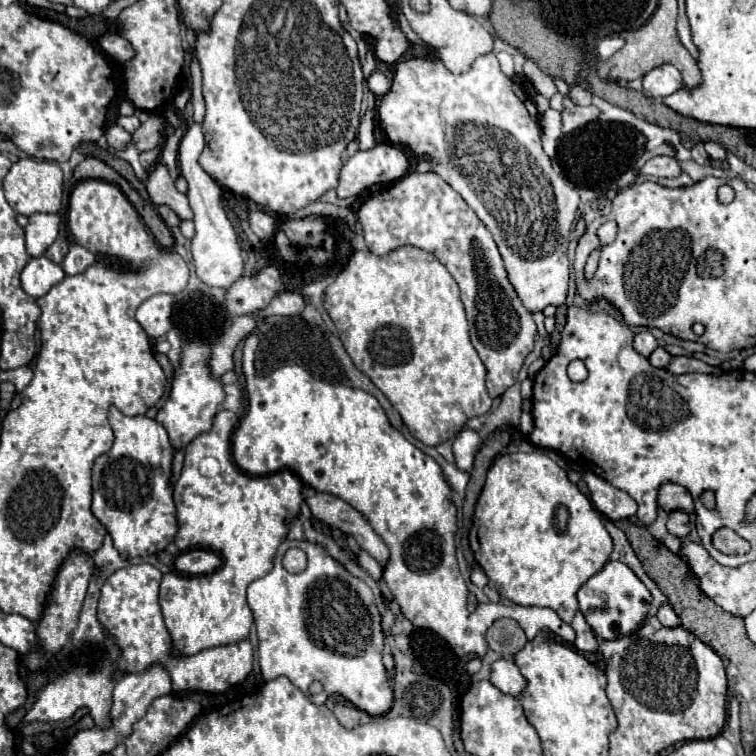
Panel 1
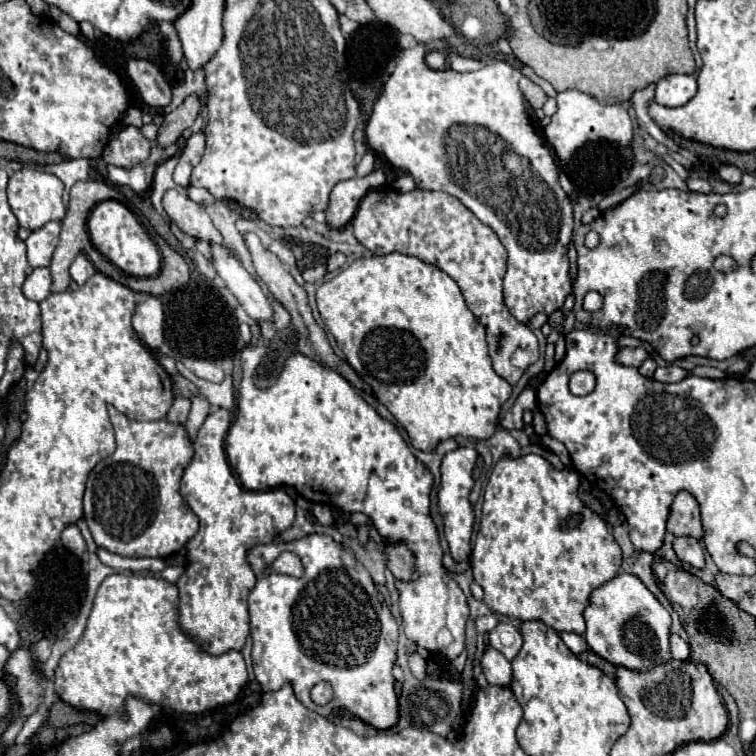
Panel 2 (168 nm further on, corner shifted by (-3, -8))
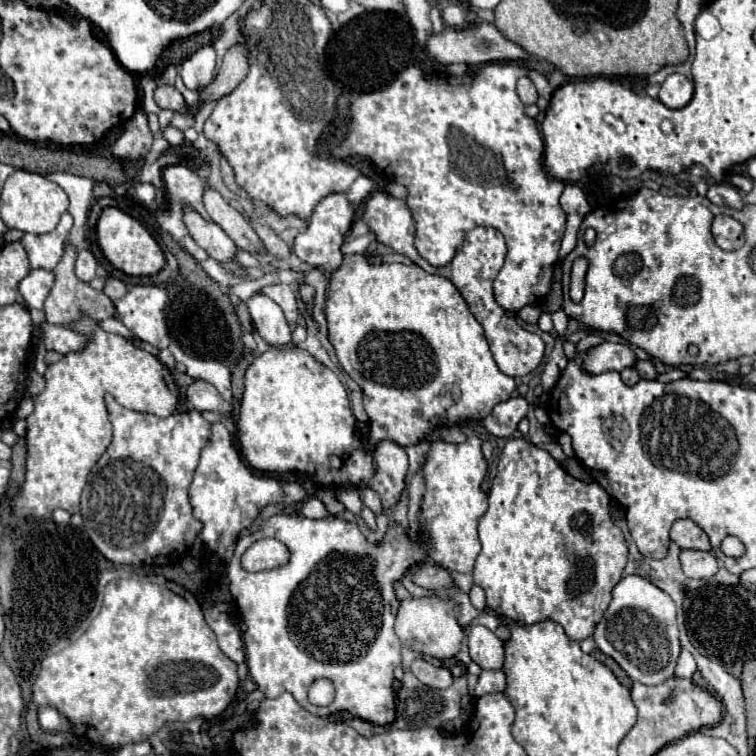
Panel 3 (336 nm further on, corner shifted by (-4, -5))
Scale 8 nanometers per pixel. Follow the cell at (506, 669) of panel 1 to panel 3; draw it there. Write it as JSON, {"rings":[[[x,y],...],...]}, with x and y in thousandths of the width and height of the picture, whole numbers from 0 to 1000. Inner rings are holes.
{"rings":[[[620,827],[612,829],[618,851],[620,851],[620,866],[636,885],[663,885],[665,880],[665,848],[655,843],[652,835],[647,835],[639,827]]]}

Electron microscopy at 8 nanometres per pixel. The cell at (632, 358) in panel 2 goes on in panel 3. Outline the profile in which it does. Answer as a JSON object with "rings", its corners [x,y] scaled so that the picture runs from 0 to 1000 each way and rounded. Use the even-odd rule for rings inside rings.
{"rings":[[[795,454],[774,467],[769,488],[776,496],[792,496],[800,491],[824,491],[840,480],[840,467],[821,454]]]}

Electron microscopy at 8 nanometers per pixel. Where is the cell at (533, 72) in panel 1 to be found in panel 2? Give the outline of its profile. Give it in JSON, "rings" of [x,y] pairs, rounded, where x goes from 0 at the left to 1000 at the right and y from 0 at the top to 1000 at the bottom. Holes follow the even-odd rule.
{"rings":[[[696,101],[688,103],[688,119],[693,122],[693,127],[696,127],[696,132],[701,135],[704,143],[717,143],[720,135],[725,132],[720,119],[712,111],[706,111],[701,103],[696,103]]]}

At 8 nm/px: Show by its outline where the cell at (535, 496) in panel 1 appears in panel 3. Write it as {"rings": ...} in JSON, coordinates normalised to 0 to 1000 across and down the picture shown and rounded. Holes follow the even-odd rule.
{"rings":[[[697,578],[673,581],[660,604],[657,631],[647,647],[647,673],[634,687],[631,702],[636,731],[628,742],[626,769],[639,776],[647,806],[689,824],[729,819],[761,848],[784,840],[829,745],[827,710],[808,684],[806,655],[792,639],[771,639],[755,631],[739,610]]]}

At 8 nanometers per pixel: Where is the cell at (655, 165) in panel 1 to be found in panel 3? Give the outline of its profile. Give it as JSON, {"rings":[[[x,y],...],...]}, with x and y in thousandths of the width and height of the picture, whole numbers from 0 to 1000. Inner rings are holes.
{"rings":[[[964,242],[940,245],[938,253],[935,253],[935,263],[946,271],[962,271],[962,274],[970,274],[970,276],[983,276],[985,274],[978,253]]]}

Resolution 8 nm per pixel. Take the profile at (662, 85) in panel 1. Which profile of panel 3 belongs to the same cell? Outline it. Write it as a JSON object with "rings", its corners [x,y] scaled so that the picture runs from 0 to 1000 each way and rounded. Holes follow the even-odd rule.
{"rings":[[[890,97],[880,104],[872,120],[872,134],[885,144],[906,142],[917,128],[917,107],[901,97]]]}

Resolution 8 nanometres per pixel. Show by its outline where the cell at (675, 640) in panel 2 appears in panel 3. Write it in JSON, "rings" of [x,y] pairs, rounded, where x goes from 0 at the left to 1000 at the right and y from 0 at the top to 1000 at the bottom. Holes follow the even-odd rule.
{"rings":[[[901,861],[898,866],[898,877],[896,877],[896,885],[893,885],[893,896],[901,896],[901,898],[914,898],[922,888],[922,877],[917,874],[917,866],[911,861]]]}

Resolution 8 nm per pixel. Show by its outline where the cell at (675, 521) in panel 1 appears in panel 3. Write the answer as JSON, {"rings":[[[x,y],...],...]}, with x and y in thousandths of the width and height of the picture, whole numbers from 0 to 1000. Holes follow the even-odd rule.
{"rings":[[[901,729],[901,750],[903,758],[914,766],[938,766],[948,758],[948,739],[943,731],[919,731],[919,729]]]}

